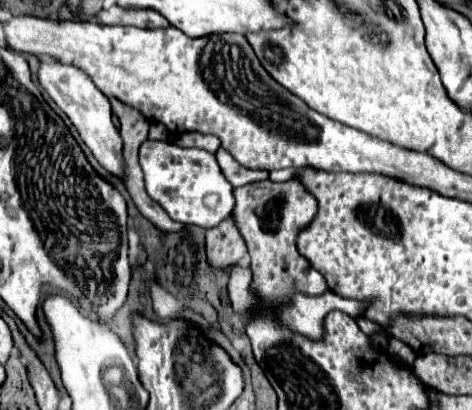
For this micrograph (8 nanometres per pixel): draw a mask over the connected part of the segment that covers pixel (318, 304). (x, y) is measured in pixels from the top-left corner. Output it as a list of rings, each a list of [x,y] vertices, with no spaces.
[[[325,292],[323,296],[303,296],[297,294],[293,298],[293,304],[287,308],[281,308],[279,320],[287,324],[291,330],[301,332],[309,338],[321,336],[321,324],[325,318],[325,312],[329,310],[341,310],[351,316],[359,316],[363,312],[365,304],[357,300],[345,300],[337,296],[335,292]]]

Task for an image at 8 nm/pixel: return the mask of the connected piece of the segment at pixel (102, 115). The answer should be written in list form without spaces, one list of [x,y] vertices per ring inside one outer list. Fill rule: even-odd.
[[[39,62],[39,84],[43,90],[53,98],[53,102],[69,116],[73,126],[77,128],[81,140],[89,146],[93,156],[103,164],[107,172],[111,172],[117,178],[123,178],[123,142],[119,136],[119,130],[111,122],[111,104],[109,98],[89,80],[85,72],[81,72],[75,64],[63,64],[63,62]]]

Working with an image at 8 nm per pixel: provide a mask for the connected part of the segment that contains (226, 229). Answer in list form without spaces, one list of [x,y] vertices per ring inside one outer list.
[[[233,214],[227,216],[221,224],[207,230],[207,256],[211,266],[215,268],[227,268],[235,262],[239,262],[245,254],[245,238],[237,232],[237,224],[233,220]]]

